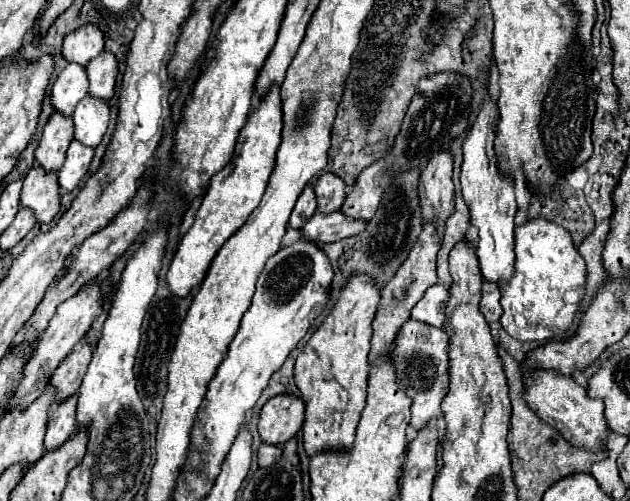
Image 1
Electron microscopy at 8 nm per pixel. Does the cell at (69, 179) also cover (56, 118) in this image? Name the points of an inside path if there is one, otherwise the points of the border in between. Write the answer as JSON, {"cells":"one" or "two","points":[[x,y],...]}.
{"cells":"two","points":[[57,171],[61,170],[61,167],[63,166],[63,161],[65,161],[66,152],[68,151],[70,144],[75,139]]}

